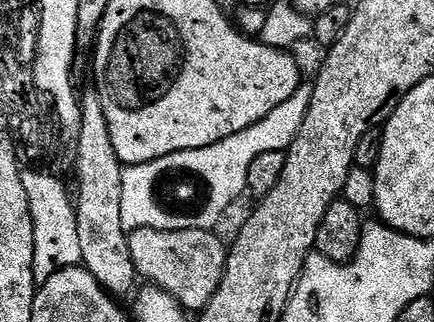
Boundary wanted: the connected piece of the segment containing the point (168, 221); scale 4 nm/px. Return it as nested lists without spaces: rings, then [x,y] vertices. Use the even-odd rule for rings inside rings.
[[[283,109],[275,110],[266,115],[258,124],[230,136],[213,146],[206,148],[194,148],[186,152],[174,152],[165,158],[159,158],[146,164],[129,166],[122,172],[122,224],[124,229],[131,232],[142,228],[154,228],[155,230],[212,230],[215,222],[235,204],[248,189],[248,169],[252,163],[254,147],[252,142],[264,142],[260,144],[284,144],[289,141],[290,134],[284,131]],[[166,173],[168,183],[164,186],[164,206],[160,207],[160,202],[151,191],[152,185],[160,175]]]

